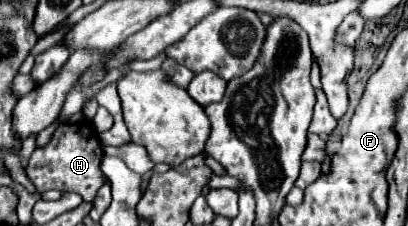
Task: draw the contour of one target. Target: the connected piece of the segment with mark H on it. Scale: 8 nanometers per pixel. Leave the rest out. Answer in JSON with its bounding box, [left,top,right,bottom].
[26,121,102,203]

